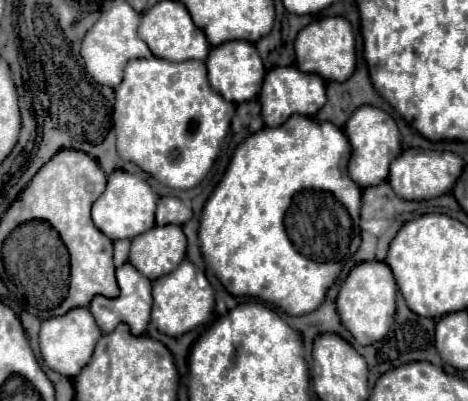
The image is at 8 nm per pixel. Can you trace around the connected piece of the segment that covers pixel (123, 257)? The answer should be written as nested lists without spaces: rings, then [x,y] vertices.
[[[117,240],[115,242],[115,266],[117,268],[127,262],[127,258],[129,258],[129,246],[131,246],[131,240]]]

